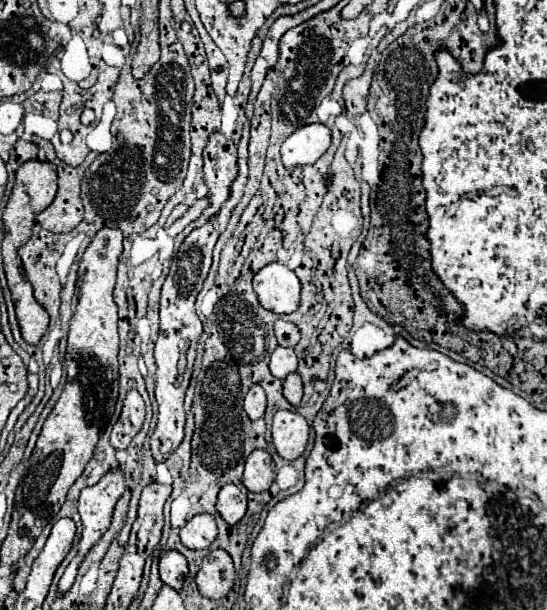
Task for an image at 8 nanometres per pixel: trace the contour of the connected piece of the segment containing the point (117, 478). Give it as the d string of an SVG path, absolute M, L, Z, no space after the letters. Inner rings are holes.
M121 470L107 472L95 486L81 490L81 496L79 496L79 516L81 516L81 522L83 522L83 536L81 536L81 540L79 540L79 552L77 552L77 556L69 562L69 566L65 568L65 574L63 574L61 580L59 580L59 586L57 586L57 592L59 592L59 594L65 594L65 592L71 590L71 586L73 586L73 582L75 582L75 576L77 576L77 568L81 566L83 558L87 556L87 552L101 540L101 536L103 536L103 534L107 532L107 528L111 526L113 508L115 508L115 504L117 504L117 500L121 498L123 492L125 492L125 480L123 480Z

